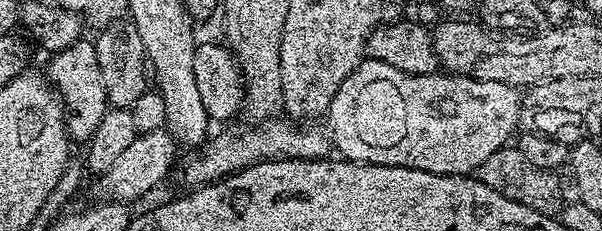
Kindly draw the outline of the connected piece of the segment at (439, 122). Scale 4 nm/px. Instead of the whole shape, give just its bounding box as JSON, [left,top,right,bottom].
[326,58,521,175]

